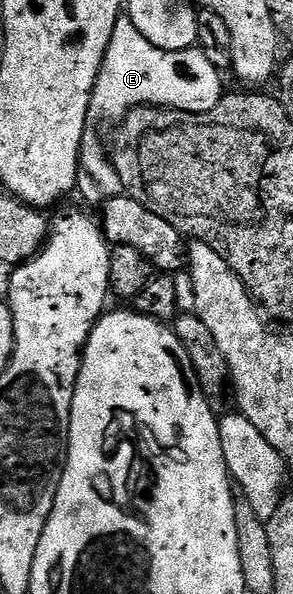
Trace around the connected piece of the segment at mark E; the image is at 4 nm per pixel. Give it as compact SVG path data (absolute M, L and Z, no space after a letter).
M128 17L116 22L106 57L92 90L91 114L119 121L134 107L162 107L174 111L210 113L225 94L222 73L195 46L184 51L156 48Z

